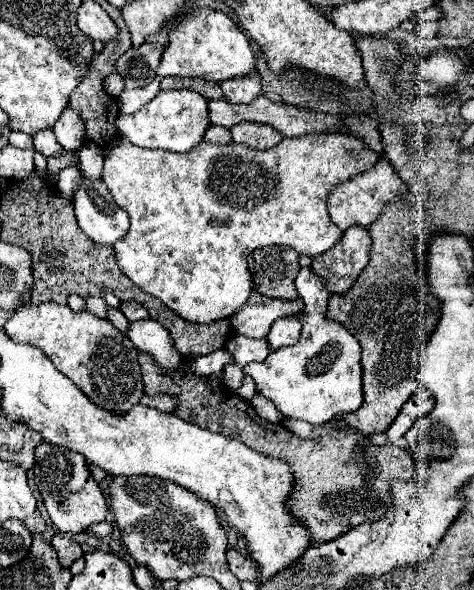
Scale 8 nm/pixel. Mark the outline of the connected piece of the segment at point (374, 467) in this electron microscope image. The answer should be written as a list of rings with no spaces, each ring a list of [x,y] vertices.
[[[140,352],[140,368],[146,394],[154,396],[160,392],[168,392],[180,398],[182,406],[180,410],[176,410],[178,418],[184,418],[186,422],[194,422],[208,430],[218,430],[222,436],[238,440],[264,456],[284,460],[296,476],[296,490],[290,496],[292,514],[308,524],[312,540],[316,542],[336,540],[338,536],[344,536],[344,532],[364,522],[376,522],[384,518],[386,510],[392,508],[392,482],[420,480],[416,464],[408,450],[392,444],[374,446],[354,432],[346,432],[340,436],[322,436],[316,440],[300,440],[282,424],[262,420],[254,412],[252,404],[244,402],[234,392],[228,392],[228,388],[214,394],[212,388],[188,368],[186,360],[176,370],[162,370],[152,362],[148,354]]]

